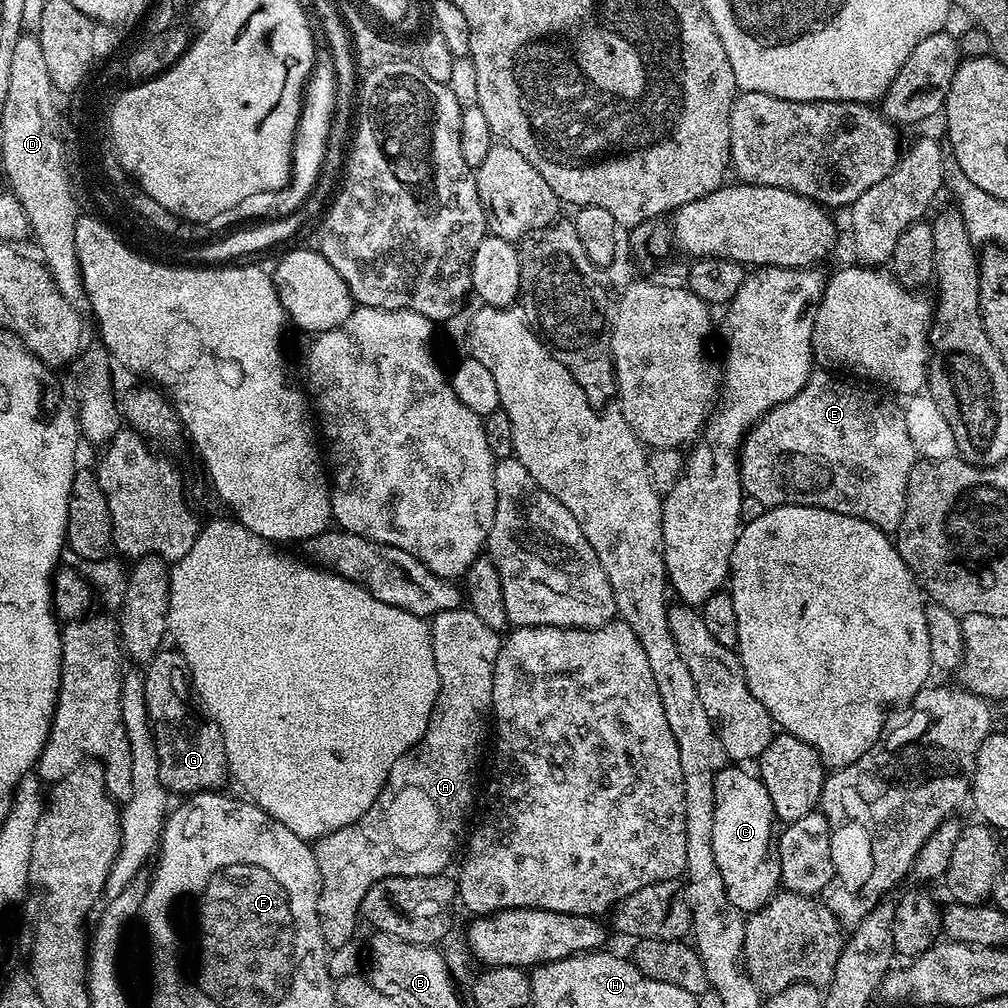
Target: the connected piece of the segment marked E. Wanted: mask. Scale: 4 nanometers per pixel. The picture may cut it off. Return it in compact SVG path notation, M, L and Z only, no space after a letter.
M828 370L813 371L812 376L806 382L806 386L802 386L802 390L798 390L798 394L794 394L794 398L790 398L786 402L782 402L778 406L771 408L761 420L748 429L748 435L744 437L738 453L740 457L741 489L747 495L758 498L758 502L762 502L765 509L786 506L787 504L825 508L838 514L862 518L866 522L878 526L886 533L895 533L902 522L902 514L906 510L910 470L916 465L918 459L918 453L912 441L908 423L904 417L903 407L899 403L896 405L894 401L887 400L884 396L879 396L876 392L871 392L868 388L863 388L865 386L863 383L854 382L856 384L851 384L850 381L839 380L838 377L831 376L831 374L836 375Z

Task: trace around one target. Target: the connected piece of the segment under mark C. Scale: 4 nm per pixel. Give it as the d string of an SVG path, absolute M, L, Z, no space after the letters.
M744 766L728 767L732 768L721 767L714 778L714 802L710 806L710 815L714 818L714 859L725 883L726 898L740 913L751 914L767 904L781 887L780 857L774 854L778 843L778 821L774 802L770 802L770 794L766 794L766 786L759 775L755 771L747 772Z

